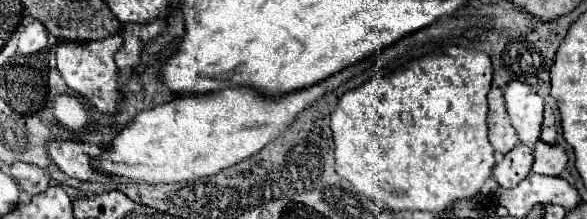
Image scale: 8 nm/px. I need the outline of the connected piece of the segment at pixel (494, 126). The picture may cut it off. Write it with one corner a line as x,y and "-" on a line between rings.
492,87
488,93
488,105
490,105
490,113
488,113
490,143
494,145
494,149
498,153
506,155
508,151
512,151
518,145
518,135
510,123
506,107
504,107
504,89

